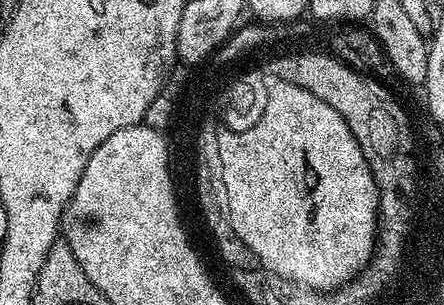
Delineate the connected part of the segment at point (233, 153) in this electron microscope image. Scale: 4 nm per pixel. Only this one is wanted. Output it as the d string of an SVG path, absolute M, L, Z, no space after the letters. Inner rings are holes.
M283 83L267 103L266 111L263 112L260 125L252 129L252 133L244 133L244 137L230 135L222 139L219 152L225 158L224 181L226 182L226 203L232 213L234 228L240 229L242 243L250 247L250 251L258 254L258 259L266 262L266 267L276 269L276 273L288 277L300 277L300 281L311 283L311 285L336 285L336 281L344 281L344 277L350 277L356 273L356 269L364 269L371 261L373 253L376 252L376 230L378 228L378 210L380 207L380 192L376 190L376 180L368 166L366 155L362 155L362 147L358 147L358 139L346 127L346 119L330 107L330 103L322 103L318 95L306 91L297 85Z

